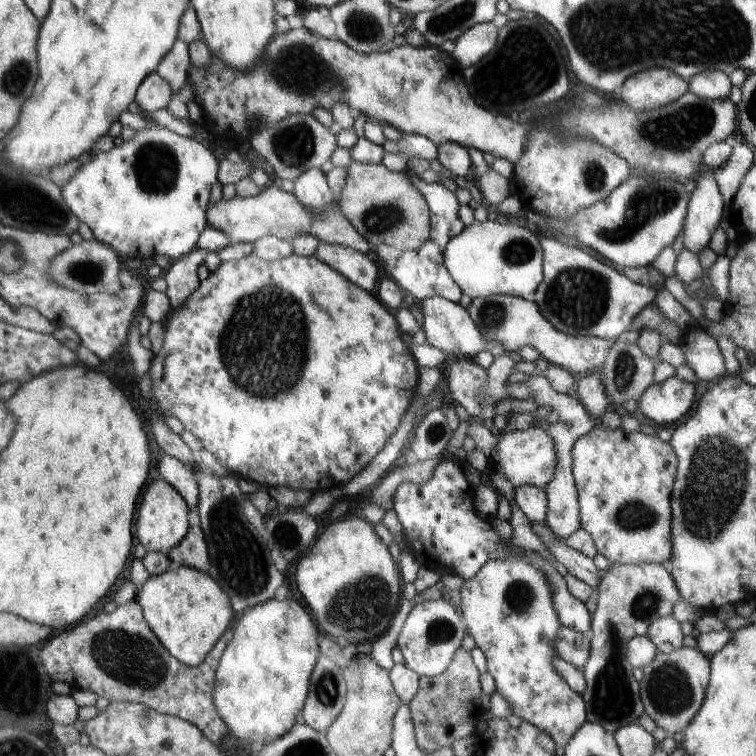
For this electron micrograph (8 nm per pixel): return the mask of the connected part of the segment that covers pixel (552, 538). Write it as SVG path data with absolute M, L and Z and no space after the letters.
M531 522L531 526L532 532L542 540L542 544L546 546L548 552L560 564L564 564L567 572L585 582L590 589L596 592L603 573L596 567L594 561L561 541L545 522Z

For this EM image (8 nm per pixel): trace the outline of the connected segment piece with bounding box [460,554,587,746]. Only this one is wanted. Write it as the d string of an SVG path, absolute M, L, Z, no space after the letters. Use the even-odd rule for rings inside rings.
M523 554L490 561L474 578L463 581L460 594L461 616L465 621L467 634L474 638L475 646L484 652L487 672L494 678L496 690L511 704L514 715L548 733L558 746L566 746L578 727L587 720L586 707L582 695L570 689L552 666L552 658L557 656L555 640L562 626L543 574L527 563Z

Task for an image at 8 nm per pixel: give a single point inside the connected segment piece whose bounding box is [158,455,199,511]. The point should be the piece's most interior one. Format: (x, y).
(175, 473)

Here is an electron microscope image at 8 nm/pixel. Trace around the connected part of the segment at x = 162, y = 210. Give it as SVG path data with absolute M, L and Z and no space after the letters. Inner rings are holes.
M155 122L154 128L148 124L121 147L115 146L107 153L94 150L83 160L74 178L60 188L79 222L84 222L98 242L113 248L122 258L144 259L163 254L176 260L196 249L196 241L207 227L205 206L209 203L212 185L217 181L217 170L217 158L209 147L194 137L183 137Z

